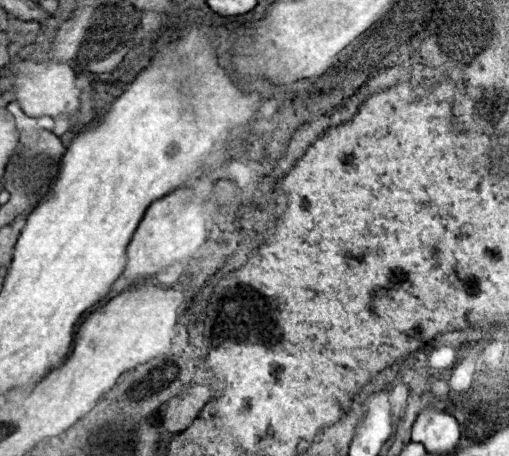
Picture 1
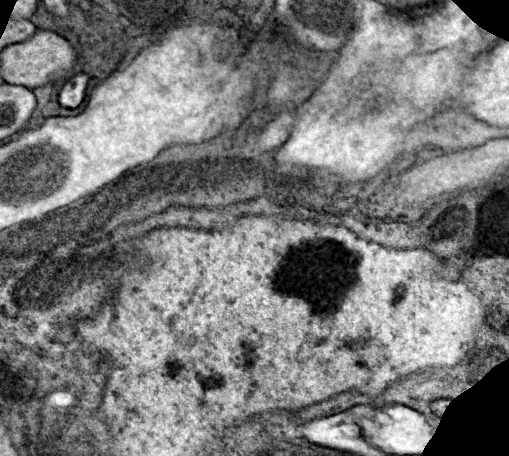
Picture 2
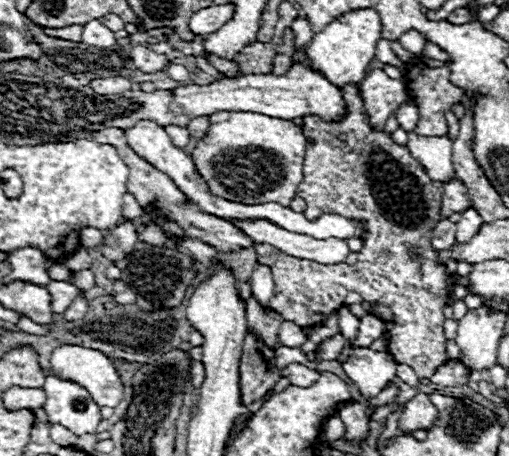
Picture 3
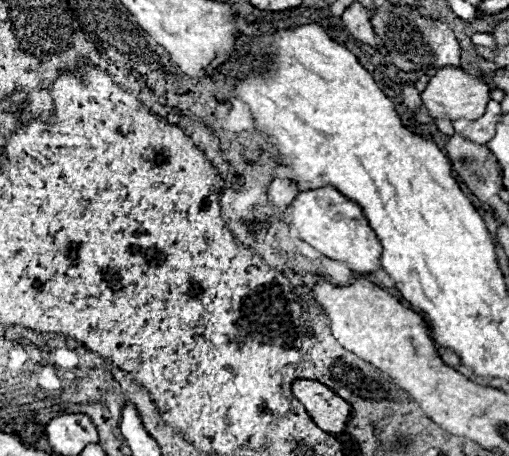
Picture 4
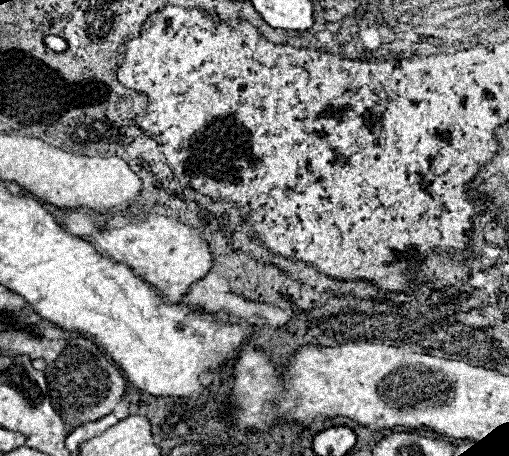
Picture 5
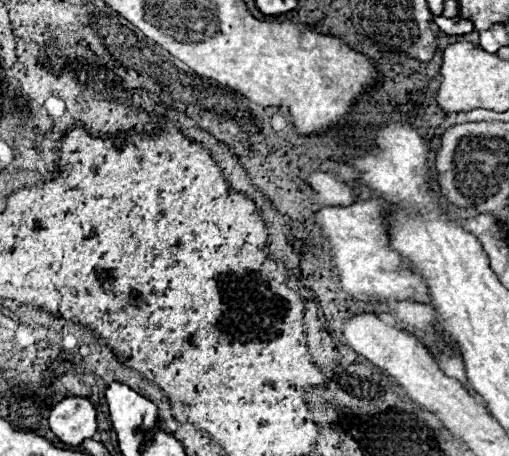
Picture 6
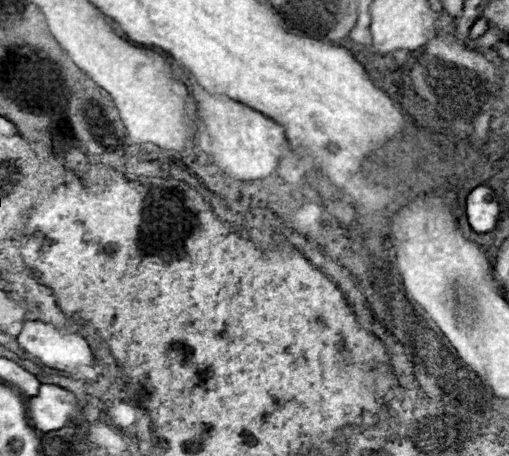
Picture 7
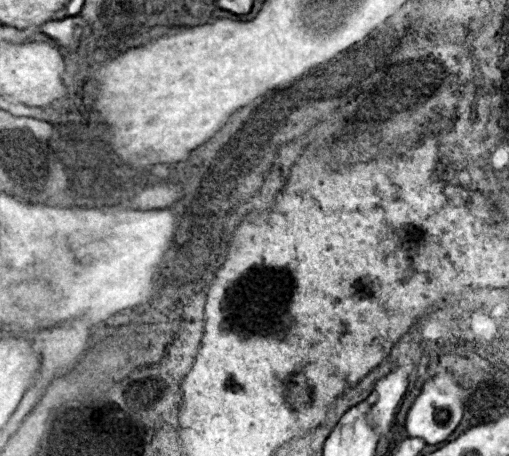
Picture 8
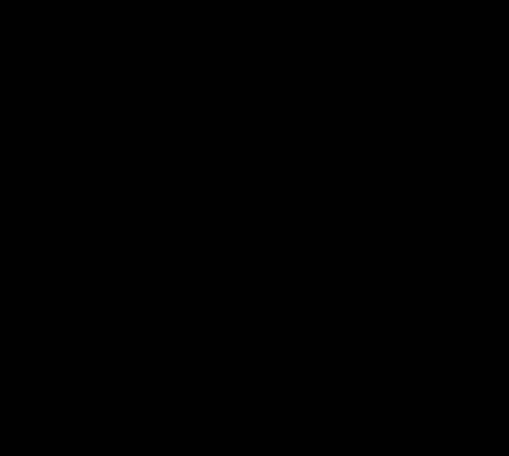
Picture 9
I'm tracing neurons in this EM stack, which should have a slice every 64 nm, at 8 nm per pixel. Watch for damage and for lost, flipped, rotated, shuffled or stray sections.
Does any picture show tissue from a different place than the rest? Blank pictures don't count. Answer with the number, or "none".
3

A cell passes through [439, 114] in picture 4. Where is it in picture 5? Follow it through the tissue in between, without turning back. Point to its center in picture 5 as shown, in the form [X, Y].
[124, 453]

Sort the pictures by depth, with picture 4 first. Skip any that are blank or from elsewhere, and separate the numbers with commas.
4, 1, 7, 5, 6, 2, 8

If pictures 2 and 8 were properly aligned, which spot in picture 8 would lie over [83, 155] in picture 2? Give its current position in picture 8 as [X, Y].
[283, 44]

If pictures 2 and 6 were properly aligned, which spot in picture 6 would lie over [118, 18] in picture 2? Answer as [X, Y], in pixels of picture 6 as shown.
[359, 1]

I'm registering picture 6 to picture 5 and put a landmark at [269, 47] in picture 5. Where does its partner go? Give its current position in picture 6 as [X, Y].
[163, 385]

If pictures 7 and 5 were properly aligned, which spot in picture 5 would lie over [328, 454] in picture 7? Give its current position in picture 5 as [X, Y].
[491, 199]

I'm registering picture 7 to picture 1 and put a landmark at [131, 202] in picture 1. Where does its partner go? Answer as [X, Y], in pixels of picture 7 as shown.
[281, 106]

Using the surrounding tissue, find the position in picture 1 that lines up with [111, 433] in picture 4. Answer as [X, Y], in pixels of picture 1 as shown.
[397, 433]

